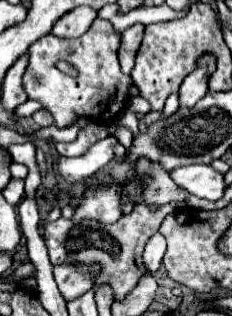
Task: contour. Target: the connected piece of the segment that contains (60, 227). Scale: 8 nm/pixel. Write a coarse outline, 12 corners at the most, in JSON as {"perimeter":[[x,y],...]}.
{"perimeter":[[135,204],[113,224],[59,218],[45,226],[51,264],[103,264],[123,300],[147,268],[143,248],[165,216]]}

